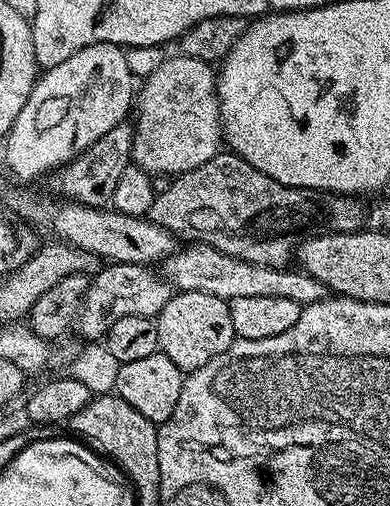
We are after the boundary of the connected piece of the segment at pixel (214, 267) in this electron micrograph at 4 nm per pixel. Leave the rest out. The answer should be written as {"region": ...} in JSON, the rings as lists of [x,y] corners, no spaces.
{"region":[[[191,243],[178,248],[160,262],[160,272],[174,290],[182,293],[199,291],[203,295],[215,295],[215,299],[230,302],[244,297],[278,297],[279,299],[295,299],[301,306],[321,301],[327,296],[327,290],[319,279],[297,267],[282,267],[276,269],[270,265],[247,263],[243,259],[235,259],[223,251],[210,245]]]}

